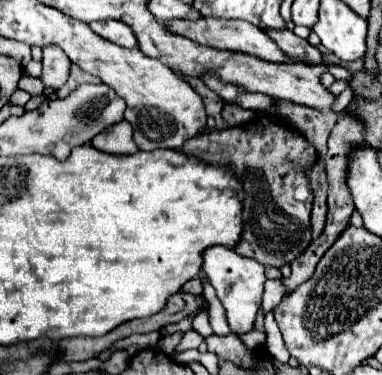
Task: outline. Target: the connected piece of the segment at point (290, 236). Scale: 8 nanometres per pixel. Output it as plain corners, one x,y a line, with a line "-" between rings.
257,114
247,124
233,126
227,130
211,130
187,140
181,148
185,154
195,154
207,164
231,164
235,174
245,188
245,208
243,208
243,238
235,246
241,256
253,258
263,266
281,268
291,264
307,246
311,244
311,200
295,200
295,190
307,186
309,180
305,170
315,164
317,152
295,130
287,130
283,124
275,122
269,114

